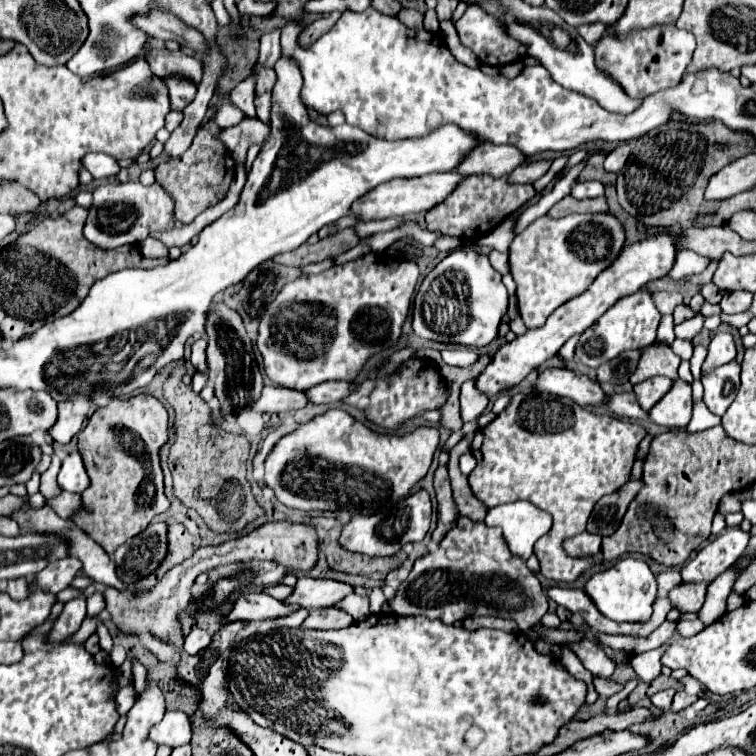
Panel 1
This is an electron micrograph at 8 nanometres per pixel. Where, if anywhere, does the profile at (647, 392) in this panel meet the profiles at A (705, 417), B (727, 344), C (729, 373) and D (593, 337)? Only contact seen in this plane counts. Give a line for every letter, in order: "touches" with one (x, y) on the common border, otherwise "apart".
A: apart
B: apart
C: apart
D: apart

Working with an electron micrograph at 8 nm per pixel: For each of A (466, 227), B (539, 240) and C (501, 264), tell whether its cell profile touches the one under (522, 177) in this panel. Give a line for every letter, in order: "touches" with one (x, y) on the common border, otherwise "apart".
A: touches (517, 183)
B: apart
C: apart

